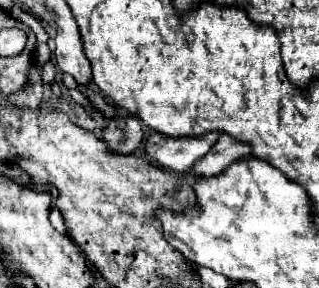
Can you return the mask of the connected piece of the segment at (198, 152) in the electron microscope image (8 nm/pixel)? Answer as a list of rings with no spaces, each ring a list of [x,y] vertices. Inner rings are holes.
[[[154,132],[146,140],[146,152],[164,168],[190,172],[192,166],[210,152],[218,138],[220,134],[206,134],[206,138],[170,138]]]

